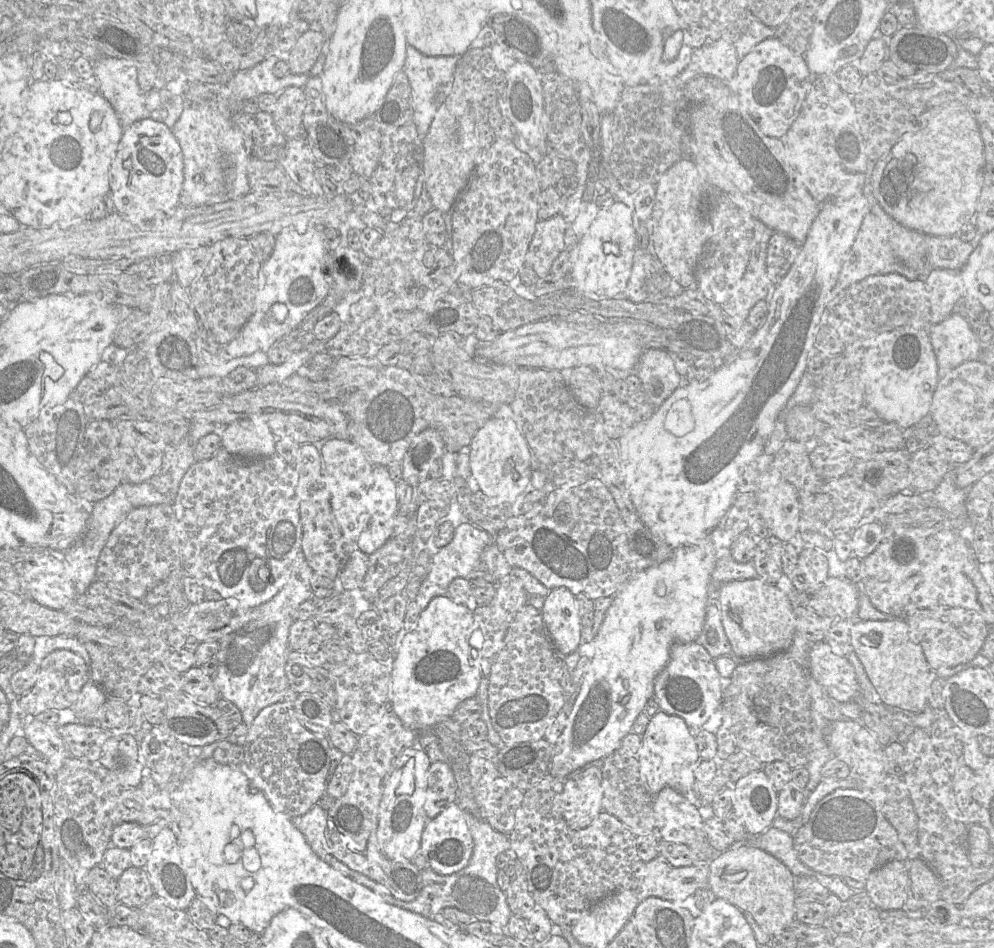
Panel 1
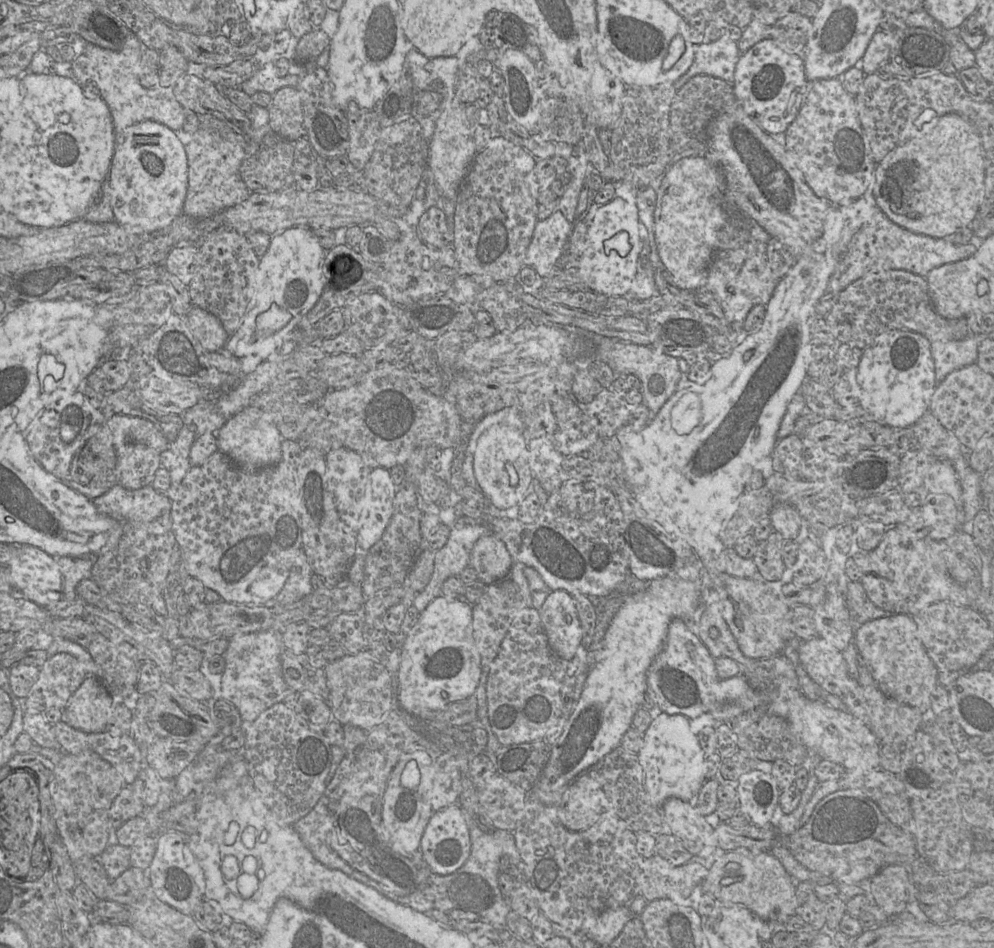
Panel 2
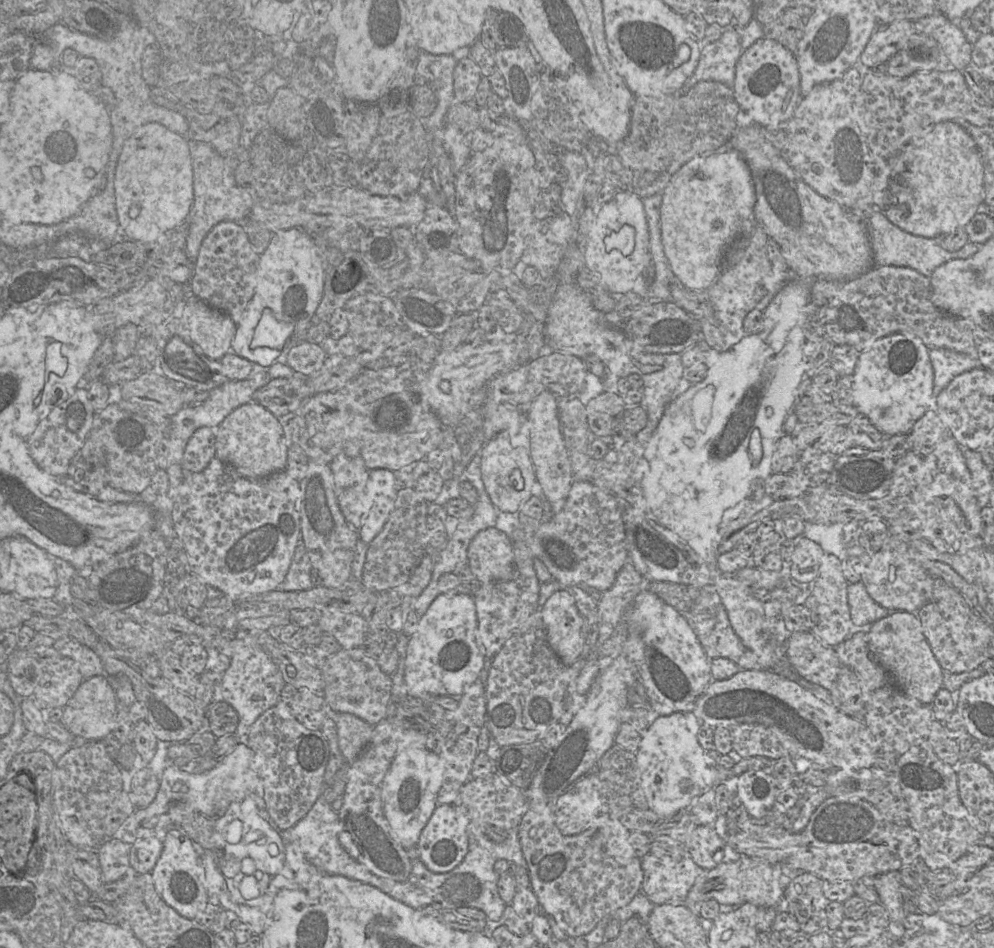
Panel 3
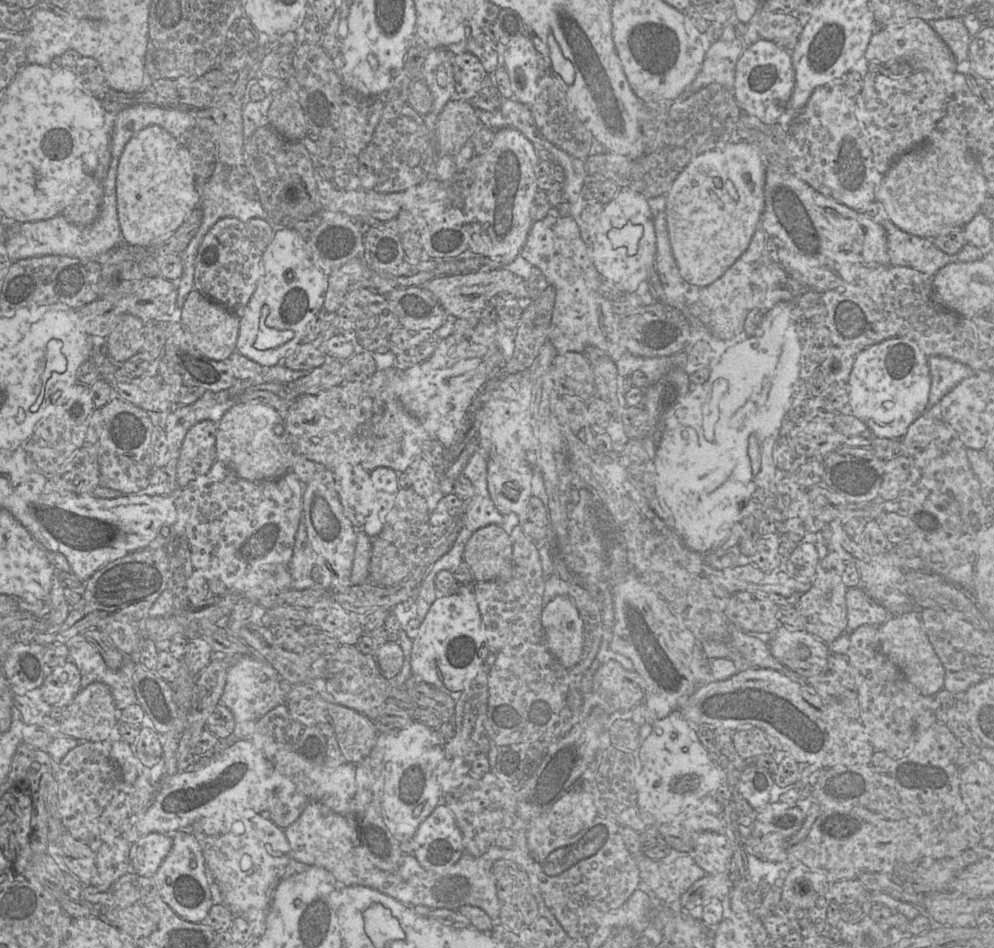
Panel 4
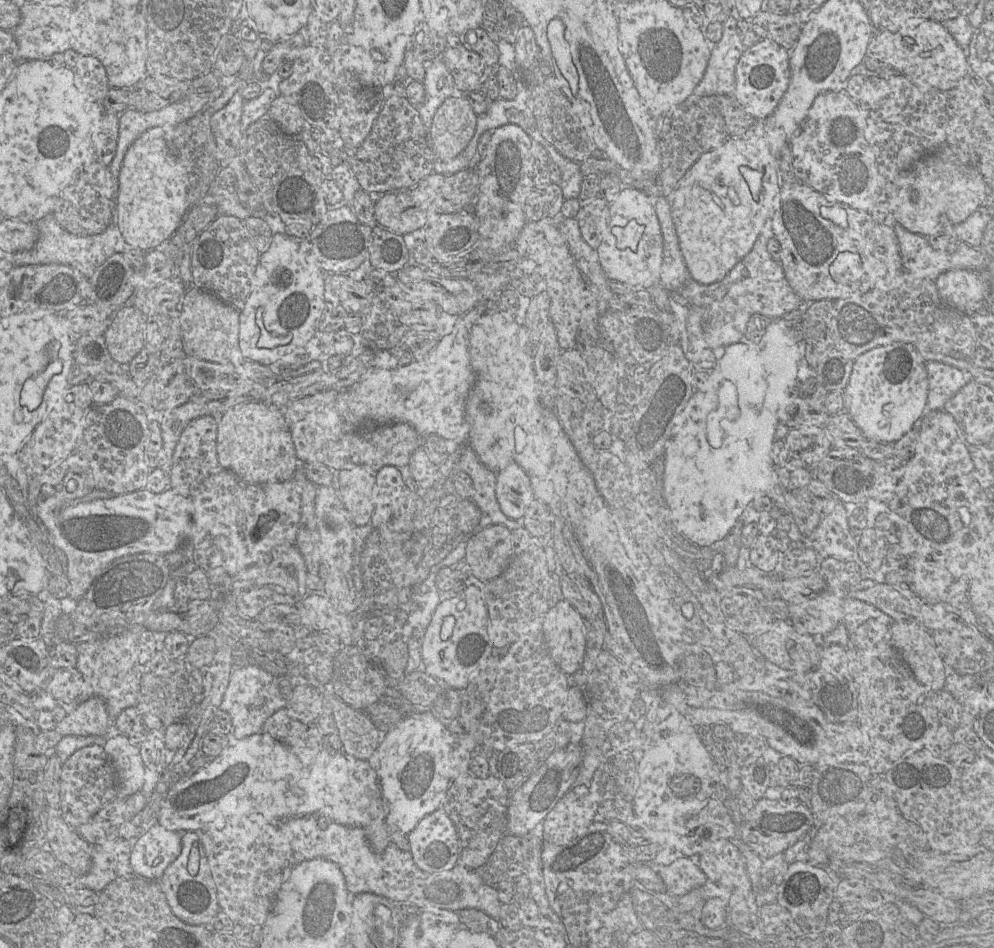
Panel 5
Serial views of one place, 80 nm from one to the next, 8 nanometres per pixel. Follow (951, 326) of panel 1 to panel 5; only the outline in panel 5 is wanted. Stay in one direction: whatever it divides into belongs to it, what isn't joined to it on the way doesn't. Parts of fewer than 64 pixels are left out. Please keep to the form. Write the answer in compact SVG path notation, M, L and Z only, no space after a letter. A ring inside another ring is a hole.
M939 361L926 362L926 371L927 411L943 410L946 402L973 379L970 373Z

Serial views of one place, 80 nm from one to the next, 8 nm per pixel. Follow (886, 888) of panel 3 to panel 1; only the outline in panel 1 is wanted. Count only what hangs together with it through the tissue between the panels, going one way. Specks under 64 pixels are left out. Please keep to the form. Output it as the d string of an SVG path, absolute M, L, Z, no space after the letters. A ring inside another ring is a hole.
M892 860L866 879L865 891L879 910L903 910L909 889L907 862Z

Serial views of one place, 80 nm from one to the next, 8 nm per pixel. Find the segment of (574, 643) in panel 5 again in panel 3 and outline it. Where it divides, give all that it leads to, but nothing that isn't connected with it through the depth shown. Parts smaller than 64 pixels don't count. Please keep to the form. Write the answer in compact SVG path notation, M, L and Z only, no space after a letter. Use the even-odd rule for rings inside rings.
M567 589L554 592L541 608L546 640L562 663L572 665L583 650L583 620Z

